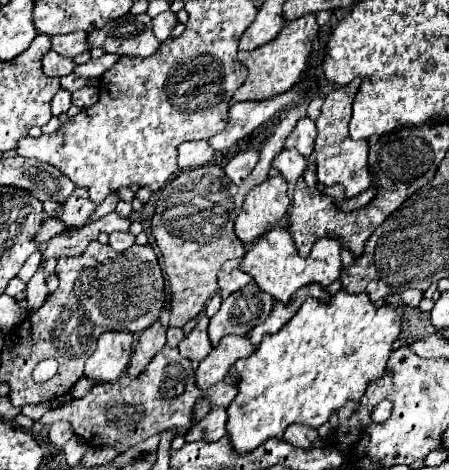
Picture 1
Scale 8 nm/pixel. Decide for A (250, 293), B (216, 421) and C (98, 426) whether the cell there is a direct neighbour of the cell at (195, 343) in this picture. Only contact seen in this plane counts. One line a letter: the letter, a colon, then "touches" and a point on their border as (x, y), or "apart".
A: touches (208, 334)
B: apart
C: touches (183, 355)

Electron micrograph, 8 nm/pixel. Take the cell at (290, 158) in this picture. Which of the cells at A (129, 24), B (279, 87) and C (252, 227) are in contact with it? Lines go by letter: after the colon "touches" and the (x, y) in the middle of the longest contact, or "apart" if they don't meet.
A: apart
B: apart
C: touches (285, 180)

